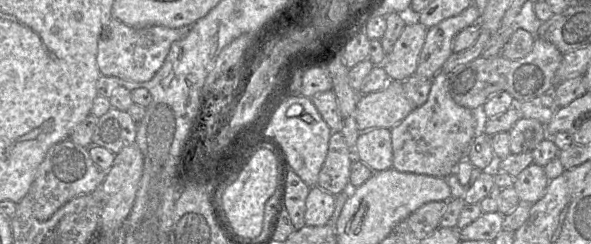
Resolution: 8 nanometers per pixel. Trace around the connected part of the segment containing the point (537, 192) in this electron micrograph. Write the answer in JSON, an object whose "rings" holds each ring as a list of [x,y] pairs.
{"rings":[[[532,163],[514,178],[513,187],[520,201],[534,204],[544,195],[549,181],[543,167]]]}

